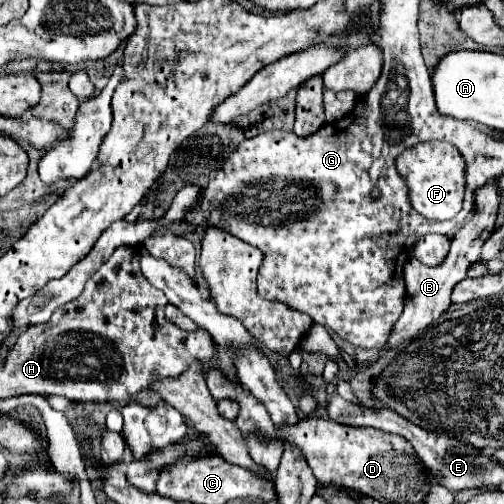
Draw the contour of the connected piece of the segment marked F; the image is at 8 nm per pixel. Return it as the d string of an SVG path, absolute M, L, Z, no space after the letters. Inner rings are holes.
M446 141L418 143L406 149L396 159L396 169L402 175L402 179L406 179L408 183L412 207L426 219L434 219L434 221L446 221L460 213L464 201L464 185L466 185L464 167L466 161L462 153L458 153L458 149L454 149L454 145Z

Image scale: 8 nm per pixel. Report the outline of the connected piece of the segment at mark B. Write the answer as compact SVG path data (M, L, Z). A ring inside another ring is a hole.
M494 181L486 183L484 187L480 187L476 191L476 205L478 205L476 215L472 217L472 221L464 223L458 229L458 235L452 241L450 253L442 261L442 265L428 267L428 265L422 265L416 259L410 259L406 263L406 267L404 267L404 281L406 281L406 291L408 291L408 299L410 301L406 301L404 313L400 315L400 319L394 325L394 333L392 333L390 341L388 341L388 349L390 347L398 347L402 341L406 341L410 337L416 337L424 327L428 327L428 323L432 323L434 319L440 319L442 313L446 313L448 307L450 307L450 293L452 293L454 285L458 281L462 281L466 277L468 267L474 265L480 259L480 249L482 249L484 241L494 231L494 221L496 221L498 205L500 205L500 189L496 187Z

